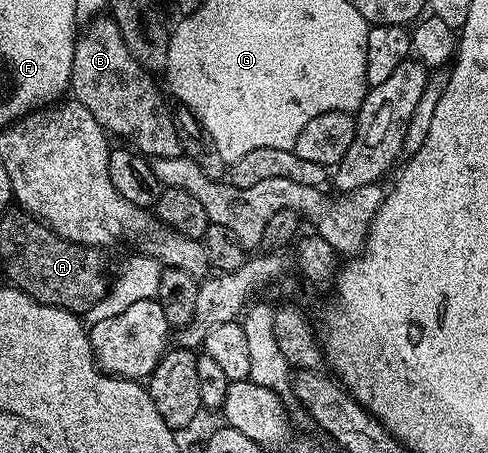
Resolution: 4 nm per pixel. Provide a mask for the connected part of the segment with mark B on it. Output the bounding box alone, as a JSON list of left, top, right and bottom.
[70,17,185,158]

